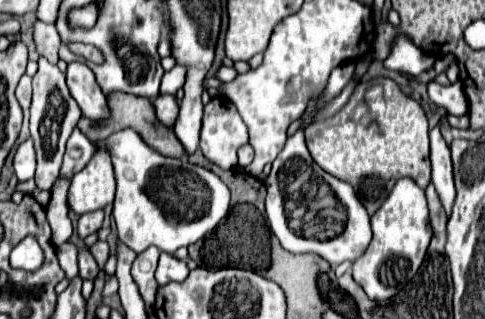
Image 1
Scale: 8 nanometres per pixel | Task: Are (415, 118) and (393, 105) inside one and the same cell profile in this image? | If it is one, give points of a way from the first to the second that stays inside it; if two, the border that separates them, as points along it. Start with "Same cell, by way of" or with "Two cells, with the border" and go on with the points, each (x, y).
Same cell, by way of (409, 120)

